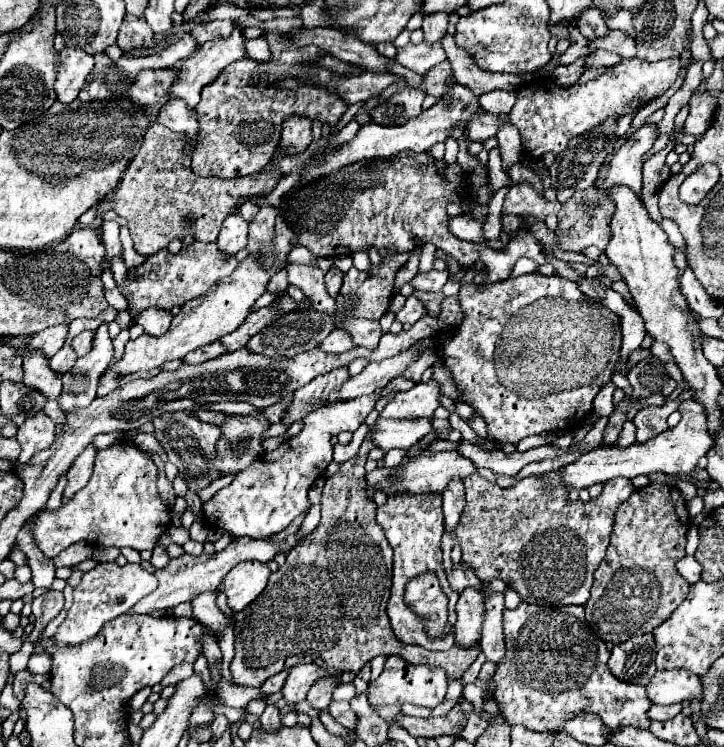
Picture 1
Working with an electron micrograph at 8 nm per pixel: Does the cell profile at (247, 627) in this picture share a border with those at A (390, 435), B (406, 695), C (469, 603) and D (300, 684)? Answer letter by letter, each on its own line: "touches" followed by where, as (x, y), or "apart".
A: touches (370, 440)
B: touches (420, 663)
C: touches (465, 648)
D: touches (301, 663)

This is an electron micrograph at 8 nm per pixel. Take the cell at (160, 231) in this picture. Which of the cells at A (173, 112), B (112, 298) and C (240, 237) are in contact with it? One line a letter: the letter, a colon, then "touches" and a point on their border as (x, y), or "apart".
A: touches (175, 131)
B: apart
C: touches (222, 223)

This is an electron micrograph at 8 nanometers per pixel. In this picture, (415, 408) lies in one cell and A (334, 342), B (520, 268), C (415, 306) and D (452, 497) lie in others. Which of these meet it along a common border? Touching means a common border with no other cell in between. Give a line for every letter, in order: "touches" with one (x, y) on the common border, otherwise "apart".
A: apart
B: apart
C: apart
D: apart

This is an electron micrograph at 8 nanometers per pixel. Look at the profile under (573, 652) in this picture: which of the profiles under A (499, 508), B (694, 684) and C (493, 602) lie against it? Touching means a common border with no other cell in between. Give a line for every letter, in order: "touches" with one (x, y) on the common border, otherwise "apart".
A: touches (552, 605)
B: touches (648, 696)
C: touches (504, 637)

